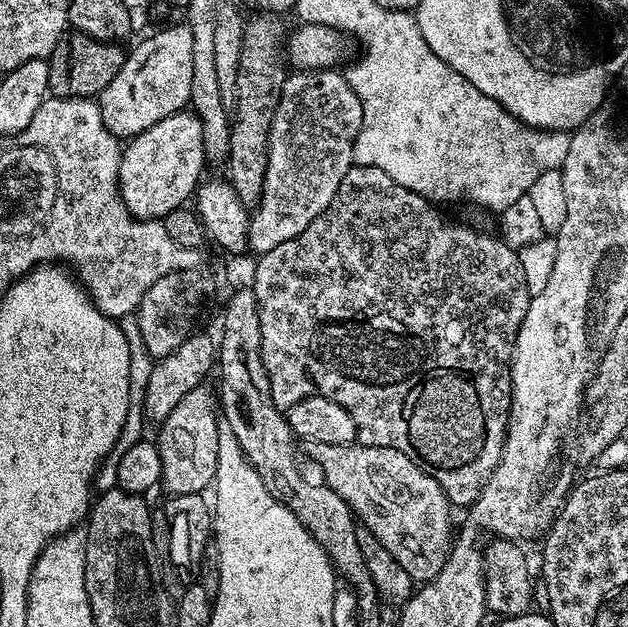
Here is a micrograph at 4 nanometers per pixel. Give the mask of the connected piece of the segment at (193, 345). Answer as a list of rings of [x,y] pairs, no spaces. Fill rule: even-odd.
[[[192,332],[184,337],[183,341],[169,355],[158,358],[154,362],[155,365],[151,369],[151,374],[147,377],[147,382],[143,385],[143,394],[130,398],[128,407],[128,415],[124,421],[122,433],[118,436],[118,444],[123,447],[135,447],[140,443],[139,436],[143,433],[143,424],[146,421],[158,423],[169,415],[169,411],[173,411],[173,407],[184,402],[187,392],[206,375],[212,372],[213,362],[216,360],[215,353],[217,347],[210,342],[208,334]],[[211,360],[212,365],[211,365]]]

